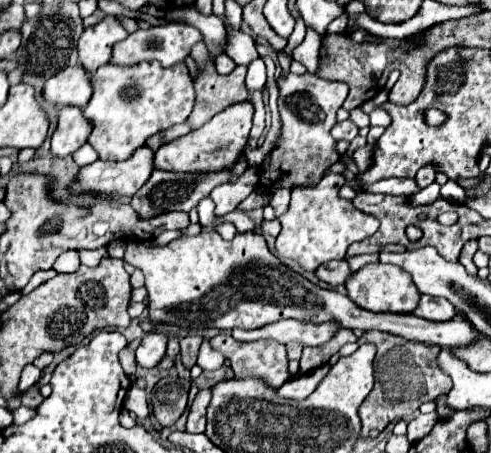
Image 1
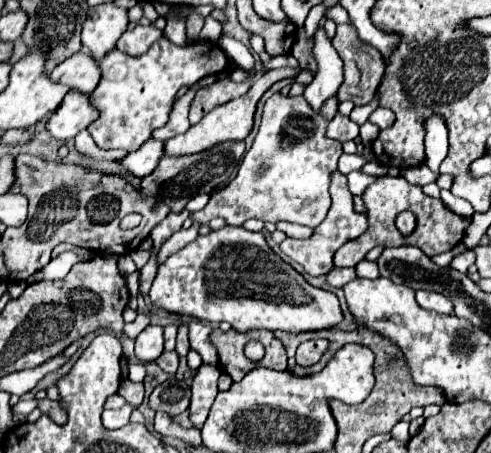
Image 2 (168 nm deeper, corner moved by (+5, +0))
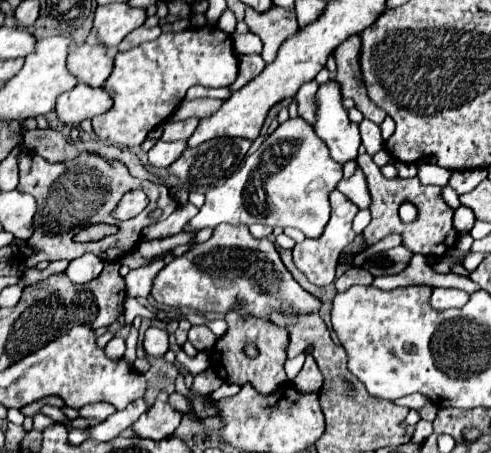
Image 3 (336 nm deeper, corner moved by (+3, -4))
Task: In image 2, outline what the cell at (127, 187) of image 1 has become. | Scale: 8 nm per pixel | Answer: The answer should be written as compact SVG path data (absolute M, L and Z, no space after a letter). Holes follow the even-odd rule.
M150 138L148 142L142 144L142 148L138 148L136 152L130 152L126 158L122 158L120 162L128 168L128 172L132 172L134 176L148 176L156 164L160 162L160 158L164 156L164 142Z

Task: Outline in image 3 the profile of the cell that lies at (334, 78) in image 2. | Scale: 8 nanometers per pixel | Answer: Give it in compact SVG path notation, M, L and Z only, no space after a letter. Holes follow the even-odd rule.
M336 80L324 82L316 92L316 134L330 148L330 156L344 164L354 160L360 146L358 124L350 122L348 110L342 106L342 90Z

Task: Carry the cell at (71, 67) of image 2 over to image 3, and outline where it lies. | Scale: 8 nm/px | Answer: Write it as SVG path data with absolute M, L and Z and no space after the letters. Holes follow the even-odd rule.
M84 42L76 48L74 54L68 56L68 70L78 82L84 82L92 88L98 88L106 82L112 72L114 52L96 42Z

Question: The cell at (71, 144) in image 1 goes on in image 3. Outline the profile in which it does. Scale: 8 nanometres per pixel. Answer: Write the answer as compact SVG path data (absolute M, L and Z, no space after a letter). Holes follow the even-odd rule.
M76 84L70 92L64 92L58 98L56 114L62 124L78 126L82 120L92 120L94 116L106 114L110 108L112 98L102 88Z

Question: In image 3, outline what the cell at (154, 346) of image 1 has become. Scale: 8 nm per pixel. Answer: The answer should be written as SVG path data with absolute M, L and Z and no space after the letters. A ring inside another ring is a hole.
M148 328L144 332L144 350L148 356L164 356L168 352L168 334L162 328Z

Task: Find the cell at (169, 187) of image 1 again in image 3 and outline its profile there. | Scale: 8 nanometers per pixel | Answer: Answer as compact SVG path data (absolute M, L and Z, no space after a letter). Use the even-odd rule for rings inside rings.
M214 138L214 140L208 140L206 144L200 144L198 148L188 148L174 164L170 164L170 174L176 176L182 186L174 186L170 188L170 196L178 202L178 204L184 204L188 202L188 194L192 188L210 188L210 186L216 186L220 184L222 180L226 180L228 176L232 176L238 166L242 164L248 148L250 148L250 140L246 138Z

